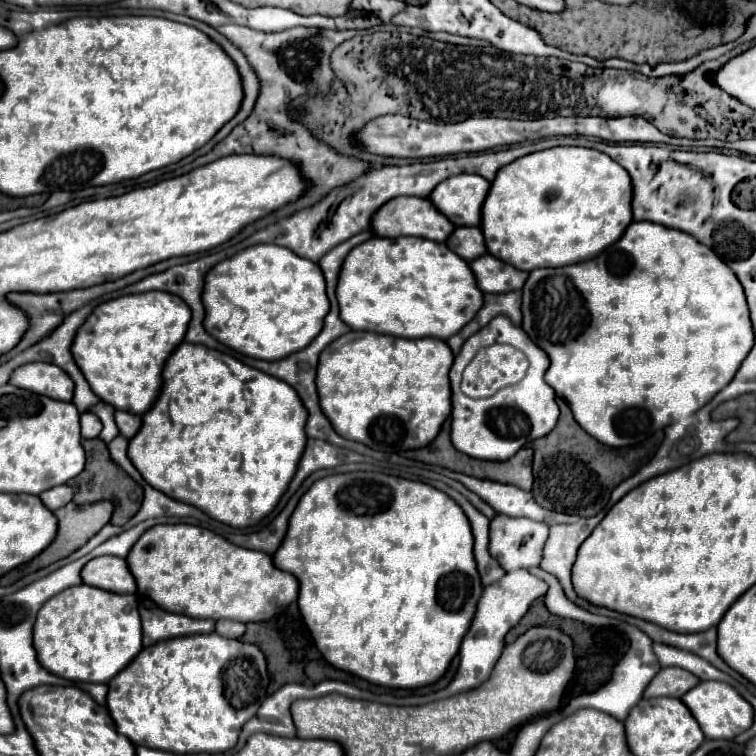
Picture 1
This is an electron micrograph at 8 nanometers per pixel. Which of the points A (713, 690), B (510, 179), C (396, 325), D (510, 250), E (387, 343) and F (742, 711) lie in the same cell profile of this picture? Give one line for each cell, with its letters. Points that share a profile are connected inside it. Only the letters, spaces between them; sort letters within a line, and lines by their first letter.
A F
B D
C
E

